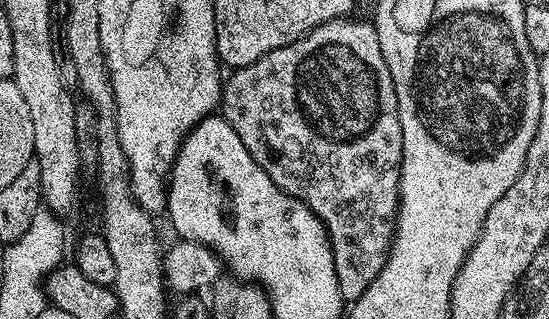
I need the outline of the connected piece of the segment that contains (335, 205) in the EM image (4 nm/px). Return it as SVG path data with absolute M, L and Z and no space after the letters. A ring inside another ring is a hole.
M350 16L339 17L329 23L321 23L316 29L310 29L301 39L289 43L285 47L277 47L269 51L257 63L249 63L245 67L234 70L231 78L221 85L221 116L237 131L241 143L253 155L253 159L263 168L265 175L277 183L290 195L296 197L313 210L323 220L327 235L331 238L331 250L337 267L337 281L341 287L344 302L353 303L381 275L387 257L391 253L391 240L395 238L395 219L399 215L399 175L403 172L403 135L401 119L397 109L397 91L393 87L393 75L389 75L389 67L385 63L385 55L381 51L381 43L377 39L374 24L363 21L351 21Z

